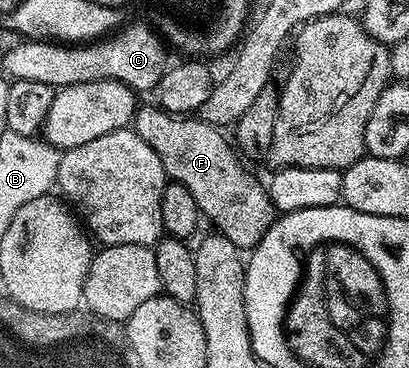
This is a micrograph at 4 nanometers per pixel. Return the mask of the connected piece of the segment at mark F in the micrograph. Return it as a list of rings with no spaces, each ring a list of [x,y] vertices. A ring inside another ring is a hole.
[[[141,105],[134,119],[134,129],[162,160],[165,175],[180,182],[194,196],[201,215],[213,222],[215,229],[242,252],[251,251],[272,227],[278,211],[268,195],[268,187],[240,167],[241,159],[233,143],[224,139],[225,131],[211,126],[198,116],[168,114],[159,105]],[[240,161],[240,162],[239,162]]]

